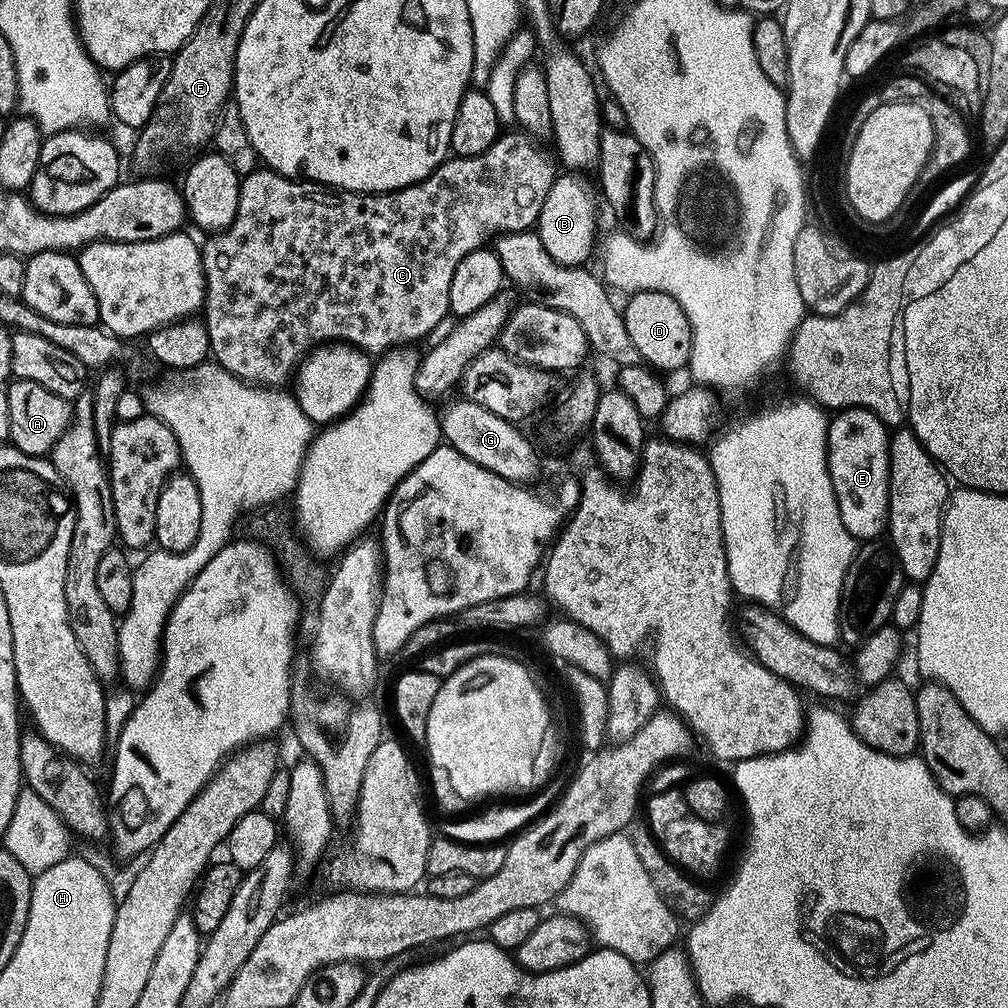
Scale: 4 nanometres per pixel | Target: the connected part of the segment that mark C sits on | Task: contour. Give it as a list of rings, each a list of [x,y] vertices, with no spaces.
[[[521,130],[505,131],[492,144],[490,150],[478,156],[445,159],[425,180],[419,180],[417,184],[405,188],[397,188],[394,192],[375,194],[329,190],[310,180],[284,176],[281,172],[271,170],[257,170],[243,177],[240,181],[238,210],[234,214],[234,222],[230,222],[230,226],[223,232],[209,235],[208,241],[203,241],[200,254],[200,261],[204,267],[204,308],[206,313],[208,312],[206,323],[212,347],[211,359],[248,384],[279,389],[287,380],[289,383],[293,379],[301,360],[313,348],[322,344],[352,344],[369,354],[383,354],[391,352],[393,348],[415,345],[415,340],[430,335],[447,316],[450,316],[452,279],[467,261],[470,253],[477,252],[479,248],[485,247],[489,241],[505,232],[527,232],[537,227],[543,202],[558,175],[557,161],[551,155],[548,157],[540,148],[543,147]]]

